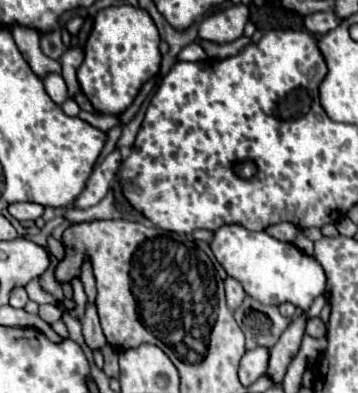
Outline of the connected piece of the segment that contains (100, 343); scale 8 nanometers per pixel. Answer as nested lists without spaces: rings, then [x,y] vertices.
[[[94,304],[86,306],[86,316],[82,320],[82,334],[84,334],[84,340],[92,352],[102,350],[106,346],[106,338],[100,328],[100,320],[98,320]]]

